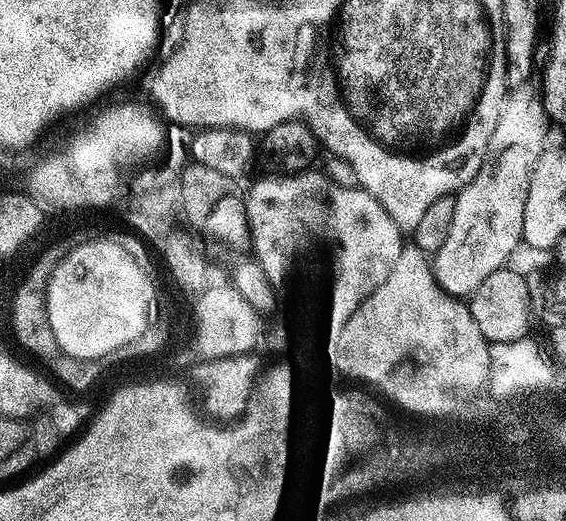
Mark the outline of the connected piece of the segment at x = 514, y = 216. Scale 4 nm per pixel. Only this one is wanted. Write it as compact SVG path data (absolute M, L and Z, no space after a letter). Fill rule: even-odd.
M528 82L508 91L493 138L489 138L481 170L477 170L475 177L460 192L454 193L453 226L449 228L445 246L433 256L436 279L452 296L470 297L493 270L510 261L507 259L514 254L515 247L520 247L529 178L533 166L537 166L537 158L541 158L549 144L547 107L543 104L540 89L533 85Z

